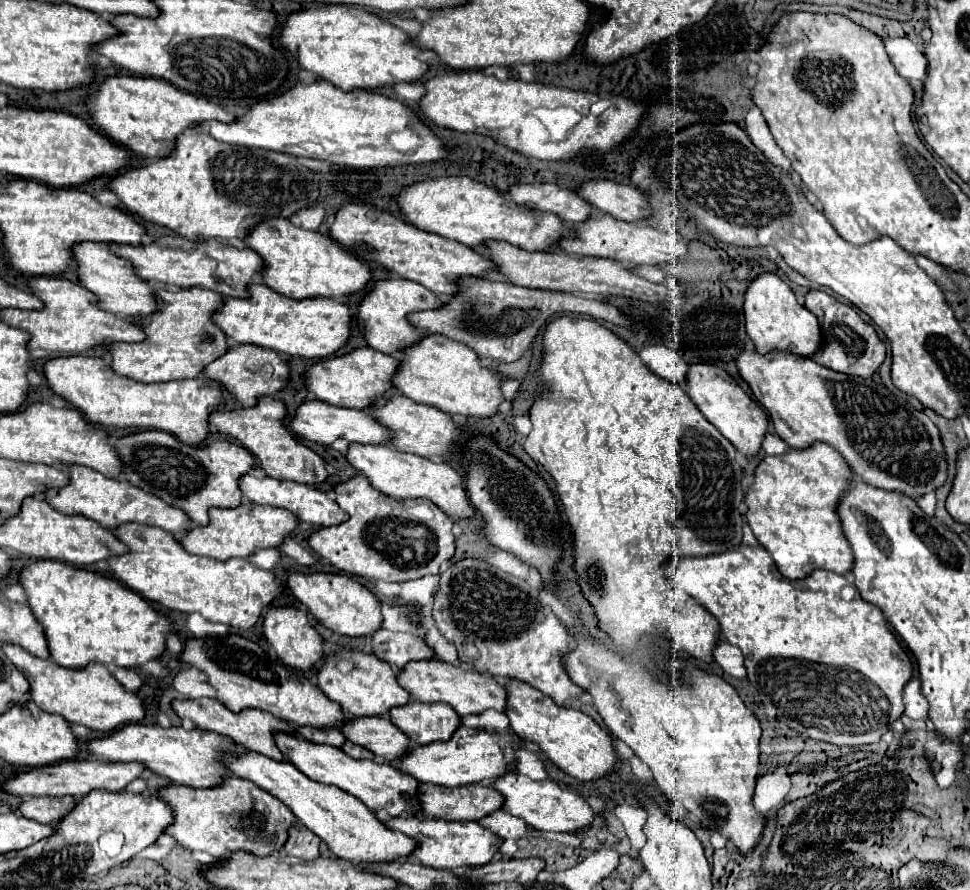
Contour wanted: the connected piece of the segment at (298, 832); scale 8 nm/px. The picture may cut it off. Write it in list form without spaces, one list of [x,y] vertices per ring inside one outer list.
[[[299,825],[299,829],[291,829],[291,837],[287,839],[285,851],[291,857],[313,861],[319,857],[319,845],[321,845],[319,837],[315,837],[315,833]]]

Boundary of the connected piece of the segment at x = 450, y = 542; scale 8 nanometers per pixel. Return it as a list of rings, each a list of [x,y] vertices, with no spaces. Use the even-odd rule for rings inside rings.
[[[355,475],[347,483],[337,485],[331,491],[331,499],[337,501],[337,505],[349,513],[349,521],[341,523],[337,527],[323,527],[309,537],[309,545],[315,553],[331,561],[339,571],[347,575],[359,575],[367,581],[389,581],[389,583],[401,583],[409,579],[419,579],[423,575],[437,575],[443,561],[449,561],[455,555],[455,537],[451,533],[453,521],[431,501],[423,499],[411,499],[411,501],[395,501],[381,491],[373,489],[367,477]]]

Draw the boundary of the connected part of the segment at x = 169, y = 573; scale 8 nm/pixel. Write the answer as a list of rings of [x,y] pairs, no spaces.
[[[123,525],[115,535],[131,549],[123,557],[111,557],[109,565],[115,577],[129,589],[151,603],[181,613],[199,613],[207,621],[225,623],[237,629],[251,629],[263,609],[283,597],[283,591],[271,571],[255,567],[249,559],[231,559],[227,563],[211,561],[211,557],[191,555],[179,539],[163,529],[147,529],[147,525]]]

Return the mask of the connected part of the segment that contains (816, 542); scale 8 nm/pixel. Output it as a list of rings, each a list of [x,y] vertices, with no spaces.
[[[823,443],[813,445],[811,449],[797,449],[797,451],[791,449],[789,453],[779,457],[765,457],[757,467],[755,483],[745,493],[745,503],[749,507],[747,521],[757,541],[769,551],[769,555],[777,563],[777,569],[791,581],[805,579],[815,569],[825,569],[839,575],[851,573],[853,551],[841,529],[837,505],[841,503],[841,497],[851,485],[853,477],[855,475],[851,473],[851,467],[841,457],[841,453],[837,453],[837,449]]]

